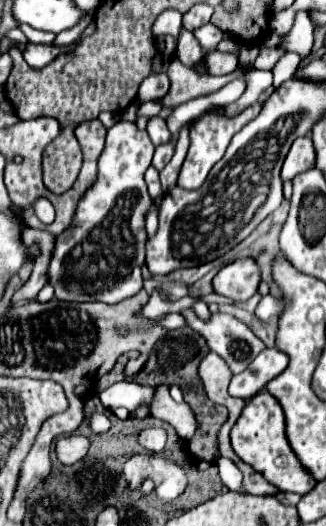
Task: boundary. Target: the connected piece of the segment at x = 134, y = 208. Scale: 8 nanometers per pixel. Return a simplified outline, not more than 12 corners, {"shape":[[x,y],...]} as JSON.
{"shape":[[108,128],[96,182],[48,264],[54,296],[116,304],[144,284],[154,146]]}

